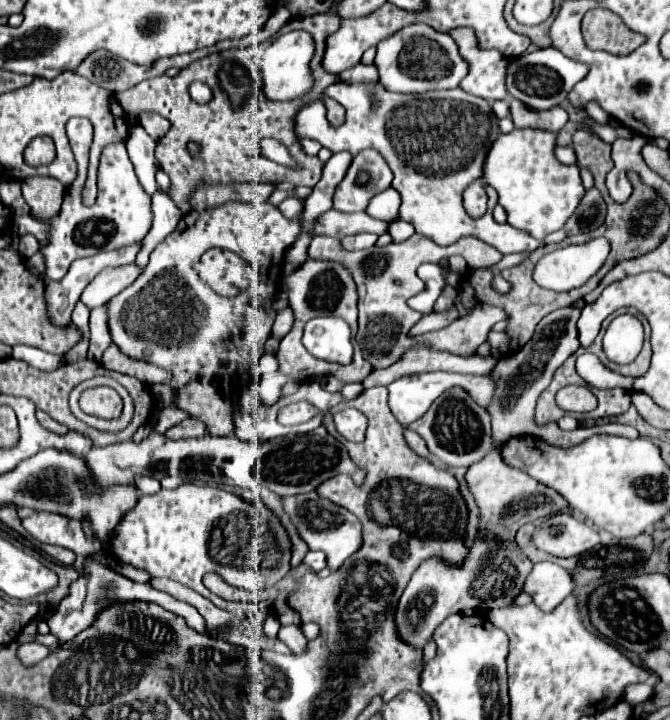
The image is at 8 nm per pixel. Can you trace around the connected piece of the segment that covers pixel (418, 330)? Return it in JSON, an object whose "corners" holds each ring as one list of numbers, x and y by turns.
{"corners":[[455,304,444,313,431,312,427,315,423,315,423,317,411,328,409,335,417,336,424,332,443,329,457,318,459,318,459,313]]}

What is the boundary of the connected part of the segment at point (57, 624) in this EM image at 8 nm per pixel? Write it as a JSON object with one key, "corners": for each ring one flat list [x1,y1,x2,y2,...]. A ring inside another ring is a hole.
{"corners":[[91,555,87,557,83,569,79,571,79,579,71,583,67,595,63,597,63,601,53,609,53,613,47,617,47,625,51,629,53,635,59,637,59,643,65,643,69,639,73,639,75,635,79,635,81,631,85,631,87,627,93,625,93,619,97,619,99,611,111,607,113,603,135,603,135,601,145,601,145,603,157,603,161,607,165,607,167,611,173,611,175,615,181,615,185,619,185,623,195,629,195,631,201,631,205,633,205,621,203,617,197,613,195,607,191,607,189,603,185,601,179,601,163,591,157,591,155,587,151,585,141,585,141,583,135,583,127,577,123,577,121,573,113,571,109,565,101,563,101,561,95,561]]}

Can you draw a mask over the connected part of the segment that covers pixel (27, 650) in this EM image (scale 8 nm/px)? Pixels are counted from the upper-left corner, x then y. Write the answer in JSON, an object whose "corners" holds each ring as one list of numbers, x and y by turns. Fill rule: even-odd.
{"corners":[[25,643,19,647,19,659,23,665,29,665,29,663,37,663,41,659,45,659,49,655,49,647,41,645,41,643]]}

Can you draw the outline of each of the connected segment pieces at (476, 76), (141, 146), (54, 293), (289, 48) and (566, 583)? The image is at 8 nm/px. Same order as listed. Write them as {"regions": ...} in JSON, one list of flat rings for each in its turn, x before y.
{"regions":[[[453,29,449,31,449,35,457,43,461,57,469,63,469,73,461,81,461,89,485,101,505,99,507,59,495,49,485,51,477,47,477,37,473,35,473,29]],[[135,125,129,133,129,139,127,139,127,151,129,151,129,158,135,165,135,173,139,177,139,183,143,185,143,189,149,195,153,195,157,191,155,173,159,169,153,149,155,149,155,141,143,131,141,125]],[[141,243,137,245,129,245,129,247,123,247,123,249,117,249,113,253,99,253,99,255,93,255,93,257,83,257,83,259,77,259,69,271,62,280,55,282,49,281,46,284,45,300,47,303,47,315,49,315,49,323,53,323,55,327,69,327,73,321,71,321,71,313,77,305,81,297,81,291,95,279,97,273,101,273,105,267,123,267,123,265,129,265,135,261,135,255,139,251]],[[291,31,285,35,279,35,261,57,261,71,263,71,263,93,271,99,291,99,305,93,305,87,311,87,313,77,309,71,309,61,313,57,315,43,307,31]],[[535,563,533,571,525,579,523,591,531,595,533,603,541,607,541,611,553,611,573,591,573,579,555,563]]]}

